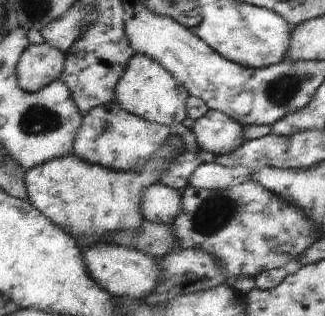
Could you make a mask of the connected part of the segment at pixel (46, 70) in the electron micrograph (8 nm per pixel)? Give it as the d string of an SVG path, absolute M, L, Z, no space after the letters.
M47 42L29 44L16 65L19 87L26 92L36 92L59 80L64 70L64 52Z

